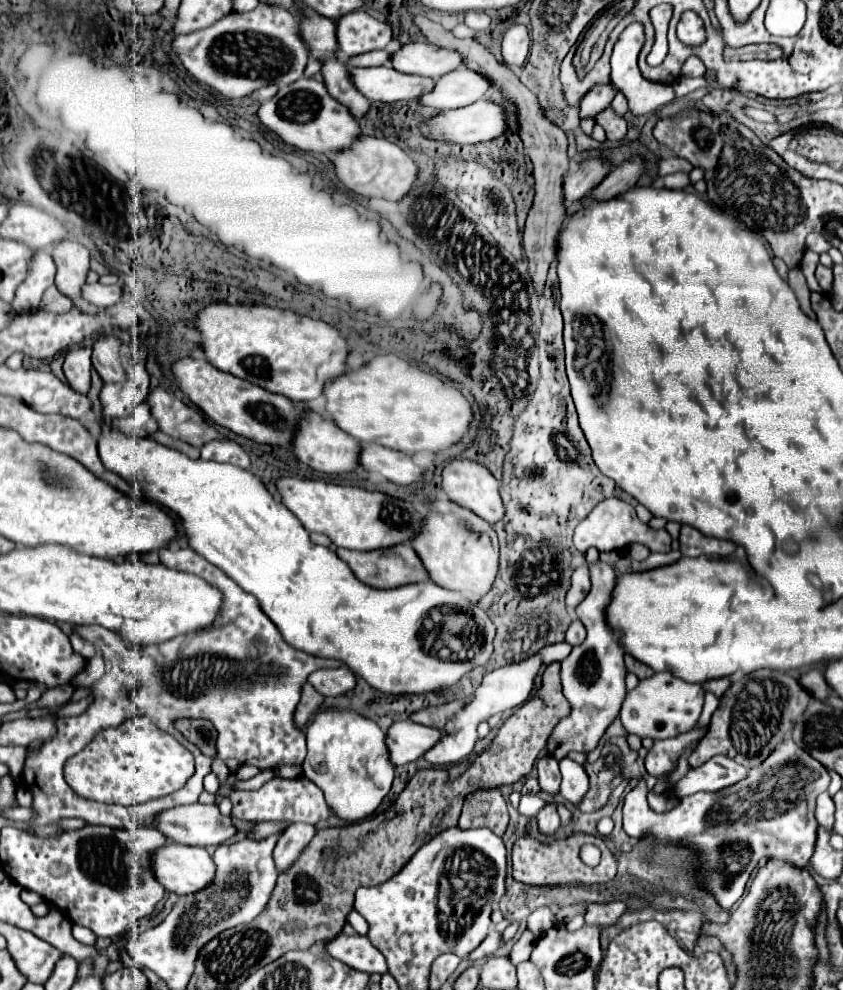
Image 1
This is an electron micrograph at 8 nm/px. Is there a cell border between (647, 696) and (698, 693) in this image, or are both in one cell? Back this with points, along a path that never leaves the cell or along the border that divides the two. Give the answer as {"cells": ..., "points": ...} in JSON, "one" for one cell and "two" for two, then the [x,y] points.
{"cells":"one","points":[[672,697]]}

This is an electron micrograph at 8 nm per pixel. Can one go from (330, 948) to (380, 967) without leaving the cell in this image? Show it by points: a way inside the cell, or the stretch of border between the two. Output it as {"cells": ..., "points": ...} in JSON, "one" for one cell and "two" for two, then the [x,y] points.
{"cells":"one","points":[[373,969]]}

